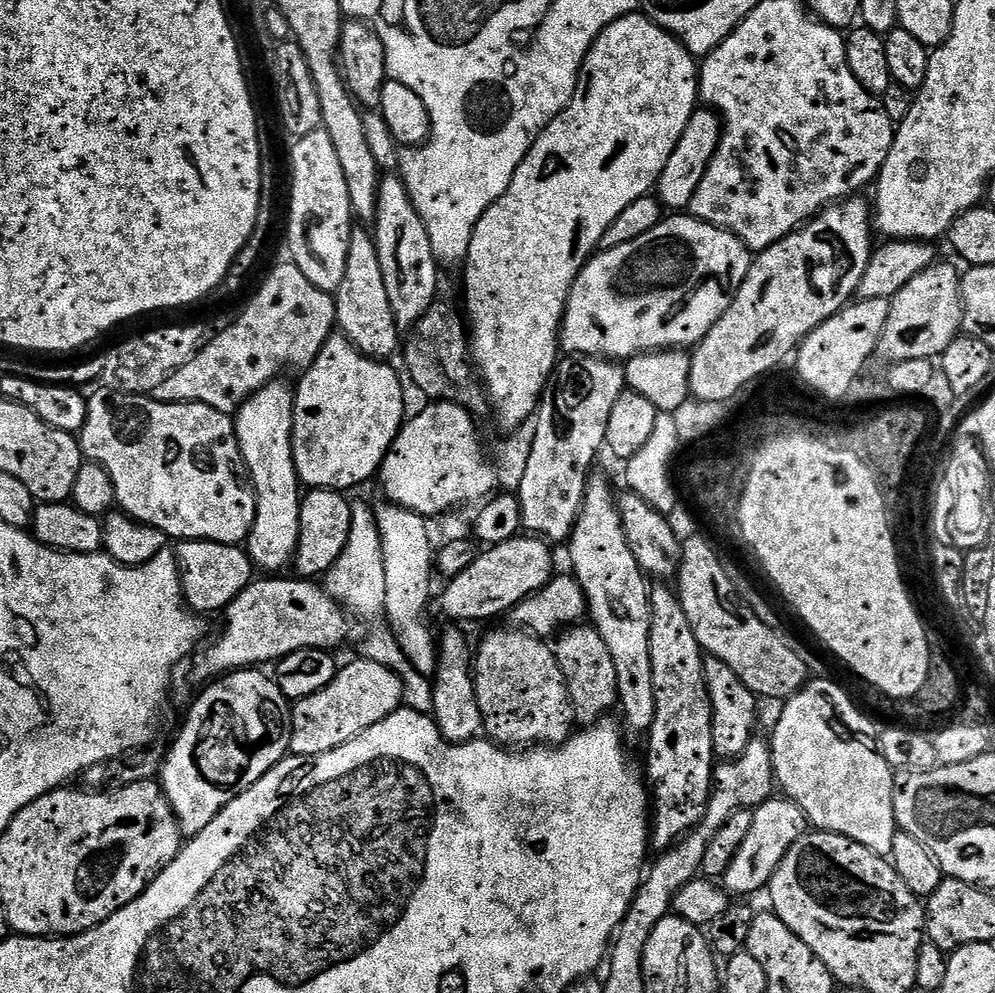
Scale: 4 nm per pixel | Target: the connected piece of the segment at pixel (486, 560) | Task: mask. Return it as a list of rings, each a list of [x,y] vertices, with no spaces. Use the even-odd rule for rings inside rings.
[[[521,534],[512,540],[501,544],[493,544],[485,547],[466,570],[462,570],[457,576],[451,577],[444,588],[444,593],[439,593],[440,612],[448,620],[492,620],[495,616],[511,613],[513,608],[519,606],[524,599],[536,592],[541,592],[548,583],[554,579],[552,572],[552,552],[549,541],[531,534]]]

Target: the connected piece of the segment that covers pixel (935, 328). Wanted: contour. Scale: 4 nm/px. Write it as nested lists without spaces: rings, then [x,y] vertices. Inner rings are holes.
[[[935,262],[911,278],[890,299],[890,318],[886,318],[876,356],[888,360],[889,365],[910,362],[914,358],[939,358],[946,346],[950,346],[950,342],[954,342],[954,338],[962,332],[964,303],[960,293],[961,279],[961,273],[956,273],[954,265],[942,262]]]

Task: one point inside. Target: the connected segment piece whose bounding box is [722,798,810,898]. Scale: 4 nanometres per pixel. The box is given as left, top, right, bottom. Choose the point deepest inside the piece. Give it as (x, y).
(777, 824)

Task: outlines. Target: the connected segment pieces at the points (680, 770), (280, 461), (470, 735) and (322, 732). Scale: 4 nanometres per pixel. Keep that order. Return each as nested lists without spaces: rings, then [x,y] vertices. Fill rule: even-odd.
[[[656,582],[651,585],[648,601],[650,602],[650,670],[652,671],[652,681],[654,682],[654,702],[656,703],[656,713],[652,718],[652,724],[648,727],[646,739],[648,739],[648,772],[646,768],[646,780],[650,785],[650,844],[653,849],[667,850],[678,840],[684,839],[706,814],[708,799],[712,796],[712,773],[714,771],[714,757],[712,755],[712,739],[710,730],[712,729],[712,711],[710,710],[710,698],[708,697],[708,687],[704,677],[705,653],[702,651],[698,638],[694,638],[694,630],[690,630],[690,618],[686,618],[686,610],[682,610],[682,602],[675,591],[667,588],[667,583]]]
[[[277,378],[255,392],[234,416],[236,437],[256,488],[256,517],[246,551],[253,565],[257,569],[265,568],[268,574],[283,573],[280,571],[293,563],[300,537],[302,485],[292,449],[295,401],[293,385]]]
[[[448,632],[438,644],[438,667],[434,677],[434,702],[432,712],[436,725],[440,727],[440,732],[448,741],[454,744],[465,744],[467,740],[475,740],[481,735],[482,725],[480,722],[480,712],[477,710],[476,702],[476,682],[473,673],[470,671],[470,648],[468,652],[468,640],[460,632]]]
[[[356,658],[353,664],[348,664],[345,668],[343,665],[325,688],[291,705],[291,751],[298,756],[326,754],[350,742],[370,726],[382,722],[391,712],[401,707],[403,699],[404,682],[400,677],[386,666],[378,666],[378,662]]]

